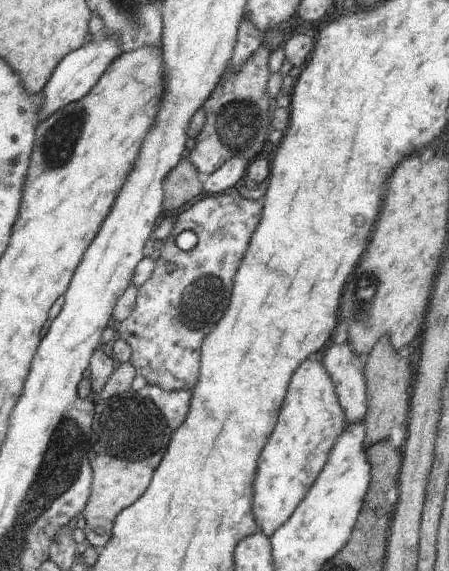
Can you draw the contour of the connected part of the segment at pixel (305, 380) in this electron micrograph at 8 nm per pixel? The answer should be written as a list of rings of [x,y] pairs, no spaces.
[[[316,360],[302,362],[292,374],[278,424],[258,458],[258,470],[253,482],[252,514],[267,537],[285,524],[306,498],[345,425],[344,410],[324,364]]]

